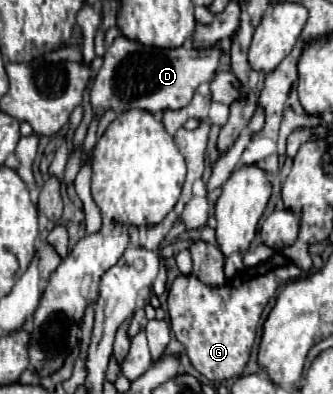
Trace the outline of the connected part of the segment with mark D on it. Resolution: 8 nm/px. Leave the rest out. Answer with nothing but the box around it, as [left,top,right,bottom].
[91,35,221,119]

